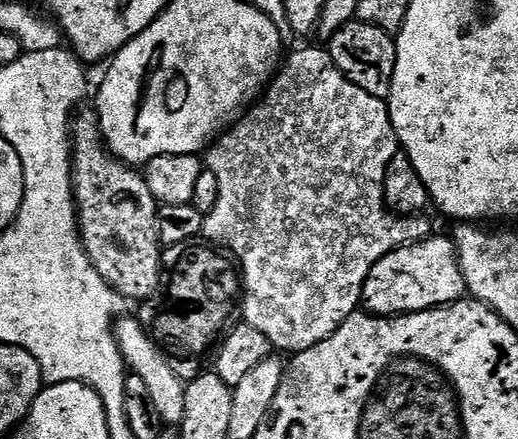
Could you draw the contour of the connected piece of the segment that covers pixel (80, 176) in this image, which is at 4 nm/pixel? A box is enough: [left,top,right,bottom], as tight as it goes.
[72,110,162,302]

